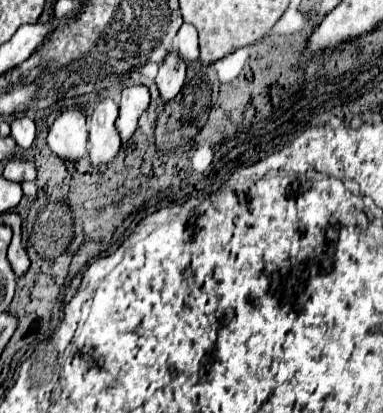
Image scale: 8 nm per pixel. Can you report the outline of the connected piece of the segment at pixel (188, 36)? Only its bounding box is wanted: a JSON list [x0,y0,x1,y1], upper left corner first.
[174,23,200,61]

